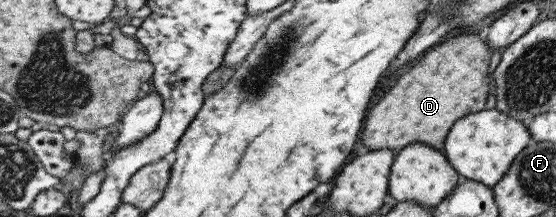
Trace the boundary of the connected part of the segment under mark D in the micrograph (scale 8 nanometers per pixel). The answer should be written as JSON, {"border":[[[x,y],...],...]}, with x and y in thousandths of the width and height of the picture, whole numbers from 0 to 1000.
{"border":[[[860,157],[822,166],[822,175],[811,175],[782,212],[782,249],[779,230],[772,230],[739,323],[732,323],[728,341],[714,359],[710,396],[703,396],[700,424],[692,424],[678,479],[671,479],[664,525],[655,535],[653,581],[644,618],[646,659],[660,673],[660,691],[698,682],[710,705],[741,654],[759,654],[775,682],[791,691],[804,604],[818,558],[840,525],[871,502],[869,484],[878,442],[879,378],[883,378],[876,346],[876,313],[887,258],[890,253],[879,226],[876,184],[871,194],[863,184]]]}

